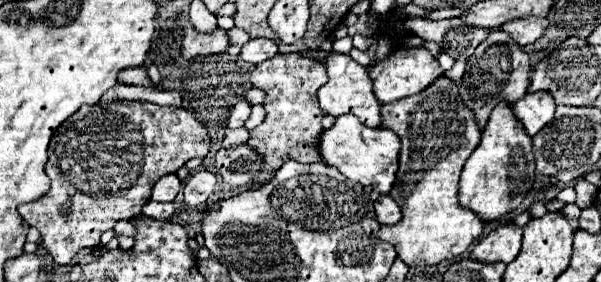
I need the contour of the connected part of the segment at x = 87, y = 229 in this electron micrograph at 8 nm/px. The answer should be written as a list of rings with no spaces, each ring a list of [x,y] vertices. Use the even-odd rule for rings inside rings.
[[[109,102],[107,106],[83,106],[71,118],[67,118],[49,144],[49,162],[45,166],[51,178],[51,190],[37,202],[19,208],[29,226],[41,232],[47,252],[51,252],[55,264],[67,266],[85,248],[97,248],[101,234],[111,230],[119,220],[135,220],[143,214],[143,206],[151,198],[155,180],[165,174],[177,172],[191,158],[205,158],[209,152],[207,128],[183,108],[157,106],[151,102]],[[69,202],[69,210],[63,214],[61,206]]]

